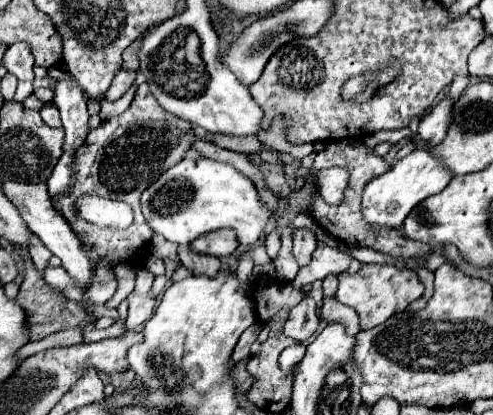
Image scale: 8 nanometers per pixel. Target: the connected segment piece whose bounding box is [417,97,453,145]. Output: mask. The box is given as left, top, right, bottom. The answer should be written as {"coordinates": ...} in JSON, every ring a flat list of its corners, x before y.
{"coordinates":[[443,99,439,105,433,107,431,113,427,113,421,123,419,123,419,131,417,131,417,139,437,145,443,141,447,127,449,127,449,119,451,119,451,99]]}

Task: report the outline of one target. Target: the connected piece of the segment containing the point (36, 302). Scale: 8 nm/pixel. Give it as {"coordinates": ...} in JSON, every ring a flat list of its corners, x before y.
{"coordinates":[[15,245,15,249,23,255,25,259,25,277,23,277,23,285,19,289,19,295,17,297,23,297,23,309,27,313,27,323,29,323,29,335,31,335,31,341,41,341,45,339,47,335,55,333,55,331,63,331,63,329,71,329,71,327,83,327,83,335,85,335,85,341,101,341,105,337,119,337,125,333,125,327,123,327,123,321,115,321,109,329,103,329,103,331,97,331,95,329,95,317,91,315,83,315,83,309,77,301,71,301,67,299,61,291,53,289,51,285,45,283,43,275,35,269,33,261,31,261,31,255,27,251,27,247,23,245]]}

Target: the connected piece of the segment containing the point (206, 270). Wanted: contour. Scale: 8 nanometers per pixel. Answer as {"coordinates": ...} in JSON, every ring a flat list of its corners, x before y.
{"coordinates":[[179,247,179,259,183,263,183,267,191,269,197,275,209,275,215,277,221,269,221,261,213,255,205,255,205,253,197,253,191,247]]}

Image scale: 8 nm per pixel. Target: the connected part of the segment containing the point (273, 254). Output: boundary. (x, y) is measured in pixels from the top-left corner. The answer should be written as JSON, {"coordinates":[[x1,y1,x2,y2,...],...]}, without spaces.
{"coordinates":[[277,229,267,235,267,239,265,239,265,249,267,249,267,255,269,255,271,259,277,259,277,253,279,253,279,249,281,249,281,237,279,237,279,231,277,231]]}

